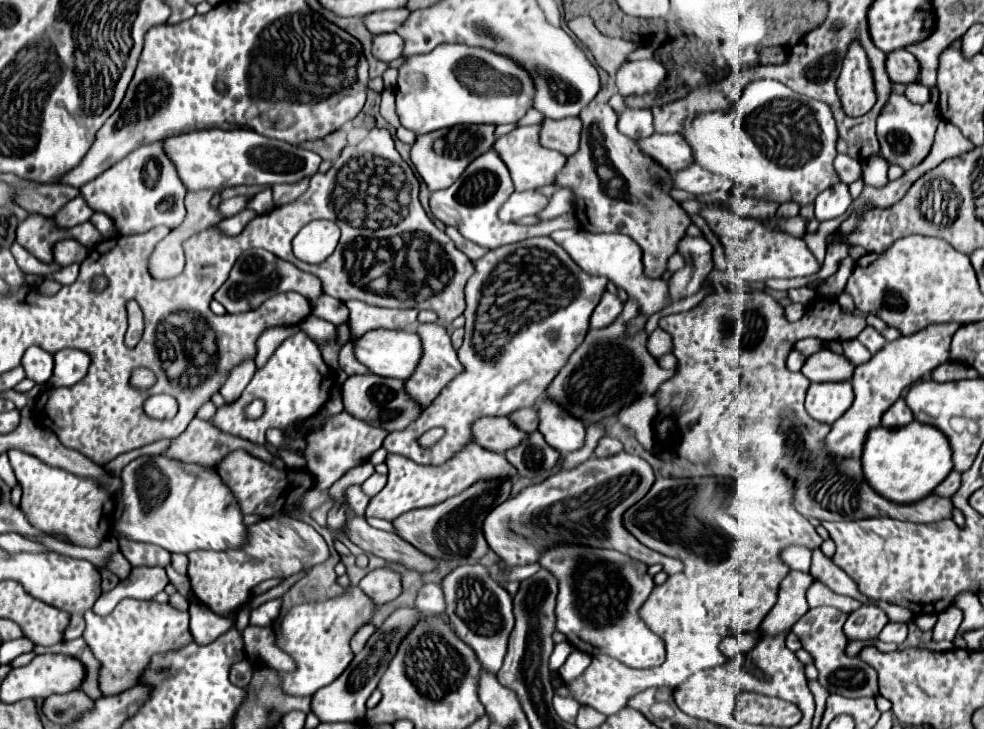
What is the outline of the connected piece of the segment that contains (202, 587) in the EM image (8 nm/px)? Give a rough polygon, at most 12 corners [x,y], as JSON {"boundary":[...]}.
{"boundary":[[290,514],[248,526],[244,546],[188,554],[194,596],[226,616],[262,580],[328,560]]}

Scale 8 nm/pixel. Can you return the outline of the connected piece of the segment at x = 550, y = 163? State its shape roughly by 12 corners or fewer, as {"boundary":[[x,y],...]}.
{"boundary":[[538,126],[496,138],[496,150],[520,190],[554,184],[566,164],[540,146]]}

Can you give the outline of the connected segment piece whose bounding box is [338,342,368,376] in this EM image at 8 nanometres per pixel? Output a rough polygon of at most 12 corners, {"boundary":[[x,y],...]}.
{"boundary":[[352,342],[342,346],[338,364],[348,376],[368,370],[354,358]]}

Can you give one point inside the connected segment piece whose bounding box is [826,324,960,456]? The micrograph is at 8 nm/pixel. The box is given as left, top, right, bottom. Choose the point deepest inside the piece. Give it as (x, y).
(878, 383)

